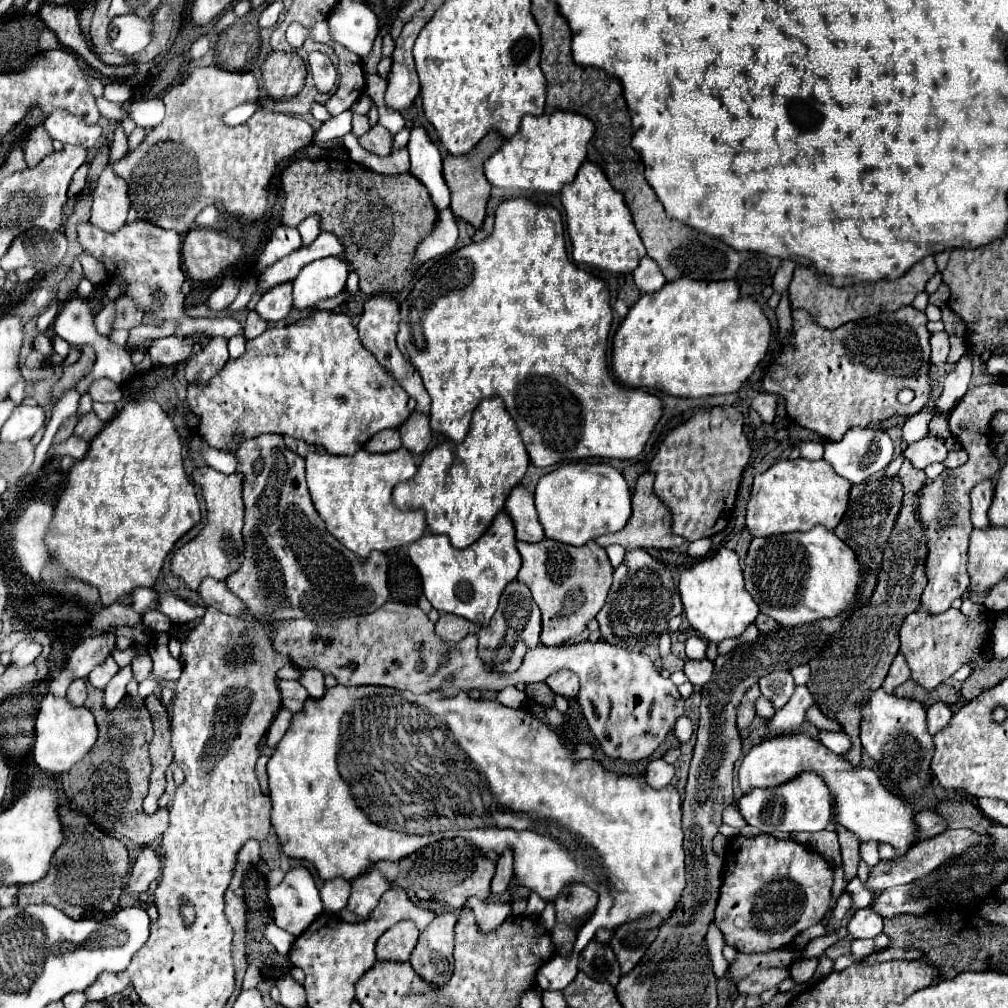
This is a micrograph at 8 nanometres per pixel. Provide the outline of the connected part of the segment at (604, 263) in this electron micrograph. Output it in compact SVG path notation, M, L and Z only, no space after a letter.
M584 161L582 167L578 169L576 179L564 185L560 195L566 211L568 235L572 241L572 259L578 265L586 265L610 273L620 273L620 275L632 273L638 267L640 259L646 255L646 249L638 237L638 231L622 199L622 193L608 183L604 171L598 165Z

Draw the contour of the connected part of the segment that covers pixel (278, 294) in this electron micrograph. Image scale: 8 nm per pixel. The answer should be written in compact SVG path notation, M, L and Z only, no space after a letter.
M280 283L276 285L274 289L268 289L258 305L256 305L256 313L268 321L268 323L276 323L276 321L282 321L288 311L292 309L292 285L288 283Z

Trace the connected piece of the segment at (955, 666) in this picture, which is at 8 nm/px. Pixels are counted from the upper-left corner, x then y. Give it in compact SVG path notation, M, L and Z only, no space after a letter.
M924 609L910 613L900 629L900 653L912 671L912 679L924 689L934 689L944 683L972 657L978 647L982 649L988 645L992 623L994 619L988 617L980 621L964 621L964 615L958 609L948 609L940 617L928 617Z

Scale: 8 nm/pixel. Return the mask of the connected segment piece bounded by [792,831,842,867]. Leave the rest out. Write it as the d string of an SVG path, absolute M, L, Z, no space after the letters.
M824 831L824 833L798 833L798 835L792 835L792 839L796 839L798 843L804 843L804 845L818 847L818 853L822 857L826 857L832 867L838 867L842 863L840 861L840 843L838 843L836 833L830 833L830 831Z

